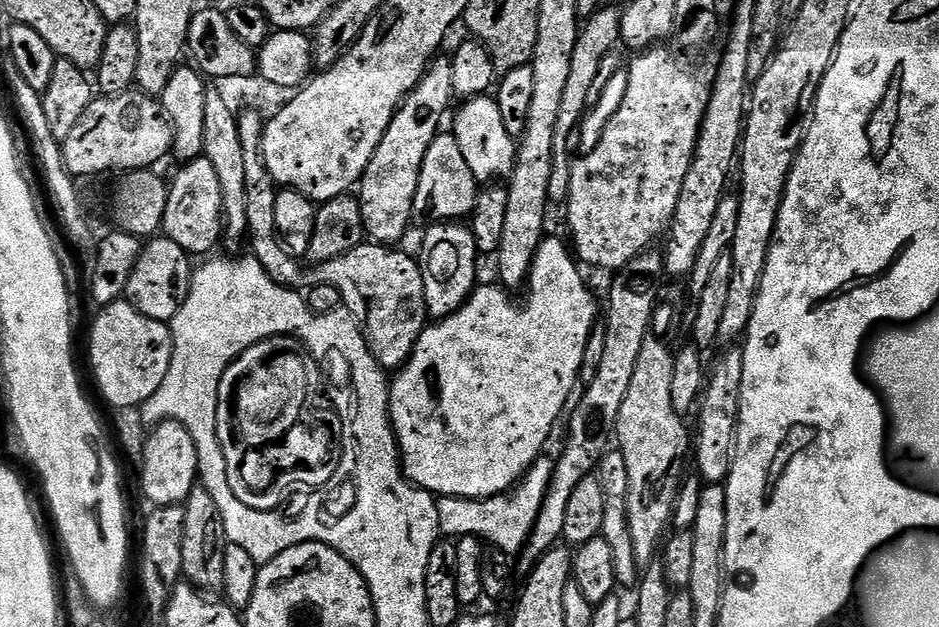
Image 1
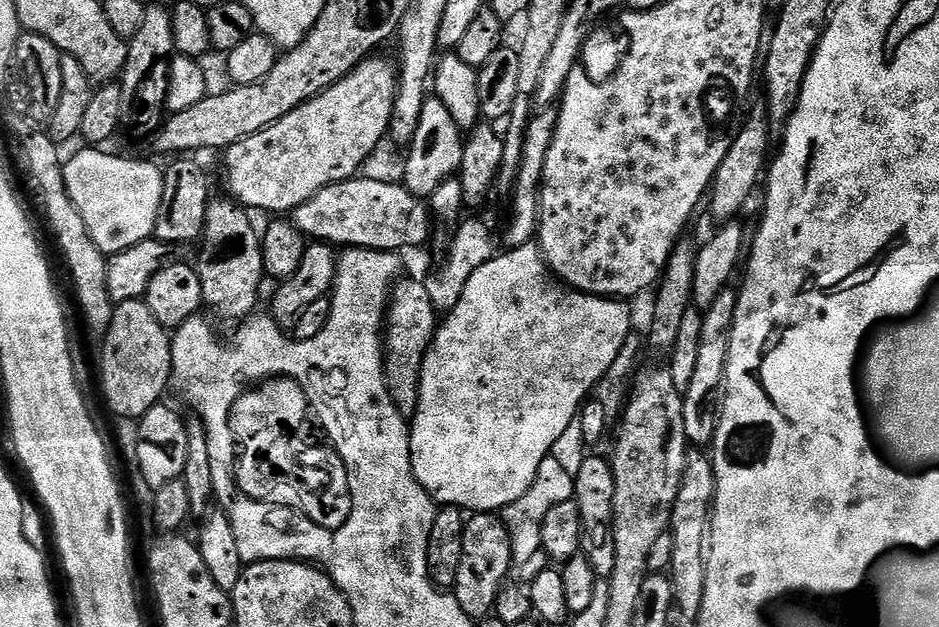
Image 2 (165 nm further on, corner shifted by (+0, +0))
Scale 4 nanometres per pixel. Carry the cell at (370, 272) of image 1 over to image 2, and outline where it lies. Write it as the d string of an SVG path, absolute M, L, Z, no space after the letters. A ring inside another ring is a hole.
M404 278L395 285L386 309L386 327L382 332L384 377L388 383L388 393L394 406L406 418L411 418L416 412L420 371L438 327L438 311L431 304L424 283L420 278Z

